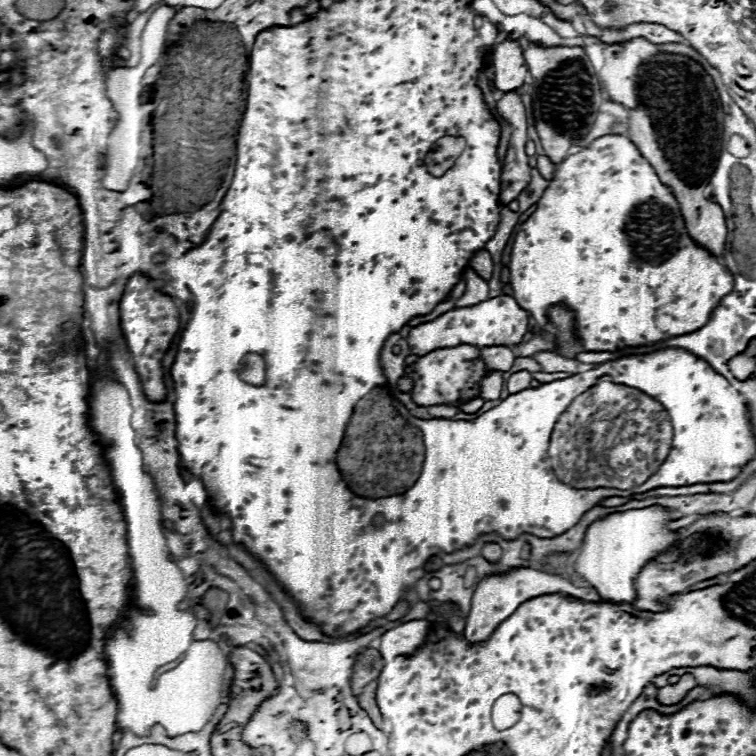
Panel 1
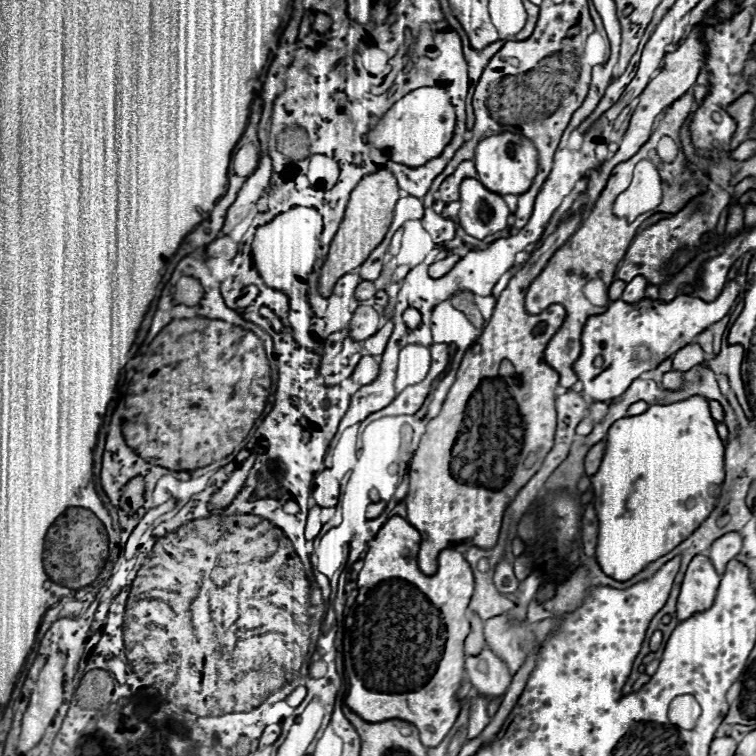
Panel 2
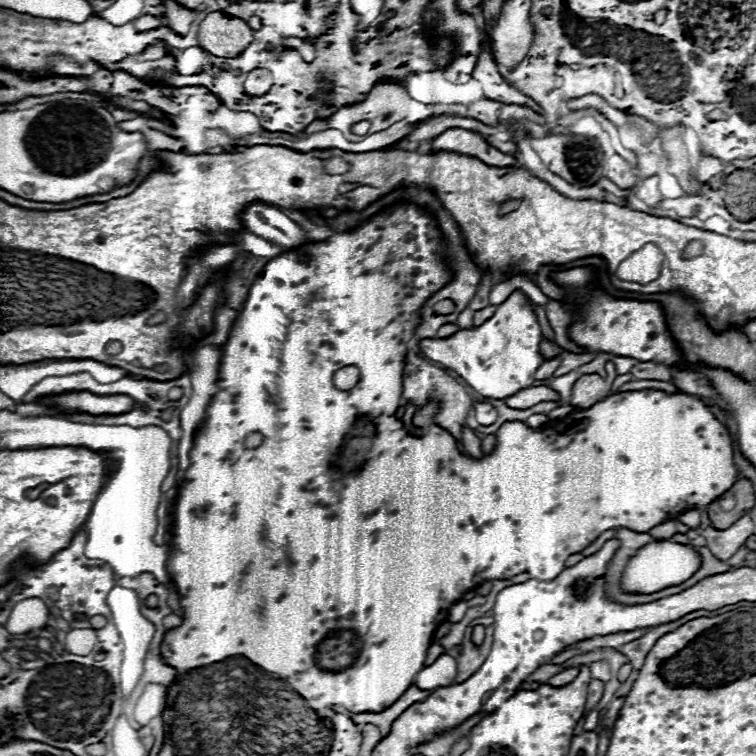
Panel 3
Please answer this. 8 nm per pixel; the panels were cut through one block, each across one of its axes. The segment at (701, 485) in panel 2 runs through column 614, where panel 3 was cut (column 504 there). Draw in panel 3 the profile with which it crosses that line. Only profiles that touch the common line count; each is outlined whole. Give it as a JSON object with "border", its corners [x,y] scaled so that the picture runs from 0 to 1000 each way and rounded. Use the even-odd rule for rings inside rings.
{"border":[[[524,267],[513,275],[505,275],[476,299],[466,299],[450,307],[444,304],[431,317],[405,320],[365,339],[362,344],[354,344],[354,349],[339,365],[323,407],[312,421],[296,458],[286,503],[288,519],[280,524],[278,537],[272,540],[272,556],[265,571],[257,577],[257,590],[251,595],[251,619],[243,627],[243,638],[235,648],[226,679],[228,696],[224,700],[220,751],[235,778],[238,799],[243,804],[243,823],[220,836],[214,847],[214,870],[235,889],[265,884],[302,868],[325,868],[331,876],[352,884],[354,889],[362,889],[373,899],[381,899],[385,910],[392,910],[392,915],[402,921],[402,926],[407,926],[407,934],[415,939],[450,934],[468,944],[505,942],[540,913],[550,892],[561,884],[571,841],[579,825],[590,820],[590,815],[582,812],[590,812],[593,804],[627,775],[646,767],[672,767],[688,757],[698,757],[709,767],[730,767],[746,754],[746,743],[754,733],[772,728],[796,704],[810,698],[857,704],[892,680],[905,680],[915,672],[937,669],[942,661],[968,646],[968,640],[979,632],[979,624],[968,608],[968,582],[963,566],[944,550],[939,537],[934,537],[926,526],[910,524],[905,519],[881,521],[876,516],[841,516],[807,521],[780,540],[762,540],[754,550],[735,556],[735,563],[722,561],[714,569],[698,566],[696,558],[672,556],[672,561],[664,561],[656,569],[656,590],[640,606],[624,606],[608,598],[601,577],[595,571],[587,571],[579,561],[569,561],[569,566],[556,574],[545,574],[542,569],[537,569],[534,558],[524,553],[524,542],[532,526],[532,492],[537,481],[537,463],[542,447],[550,439],[550,429],[556,429],[556,402],[561,402],[561,397],[571,392],[577,381],[585,381],[598,368],[598,360],[593,360],[593,352],[587,349],[587,333],[587,315],[571,283],[550,270]],[[402,331],[409,336],[409,344],[394,347],[394,332]],[[455,484],[471,484],[476,489],[476,503],[463,516],[447,516],[442,511],[442,492]],[[471,553],[493,557],[497,561],[497,574],[491,578],[493,590],[479,618],[468,626],[455,626],[450,615],[446,615],[444,606],[455,590],[458,574],[468,565]],[[333,569],[347,571],[354,587],[344,587],[341,593],[325,593],[323,579]],[[450,833],[466,833],[481,854],[471,876],[460,884],[450,889],[426,886],[418,878],[418,854],[434,839]]]}

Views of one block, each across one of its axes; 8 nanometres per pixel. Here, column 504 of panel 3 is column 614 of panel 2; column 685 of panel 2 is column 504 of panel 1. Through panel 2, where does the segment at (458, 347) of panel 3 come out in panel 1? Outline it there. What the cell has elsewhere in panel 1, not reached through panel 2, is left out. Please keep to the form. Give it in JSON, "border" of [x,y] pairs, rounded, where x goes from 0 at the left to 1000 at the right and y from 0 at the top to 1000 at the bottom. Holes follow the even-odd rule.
{"border":[[[656,392],[630,405],[595,410],[571,426],[545,434],[540,444],[540,455],[542,455],[542,466],[550,471],[563,471],[577,460],[601,460],[608,455],[622,455],[630,460],[680,458],[688,455],[693,442],[698,439],[698,423],[701,415],[693,407],[688,407],[683,397],[677,397],[677,392]]]}

